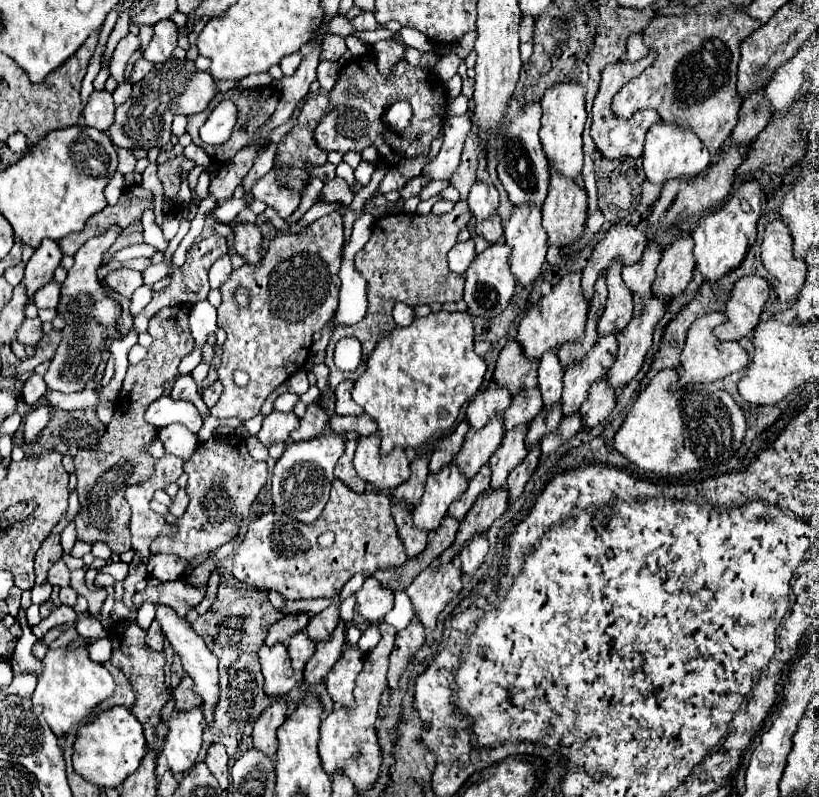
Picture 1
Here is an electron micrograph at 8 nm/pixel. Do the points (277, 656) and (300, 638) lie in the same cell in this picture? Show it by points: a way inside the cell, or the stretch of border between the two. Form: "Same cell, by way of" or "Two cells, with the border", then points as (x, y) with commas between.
Two cells, with the border (286, 644), (294, 674), (300, 682)

